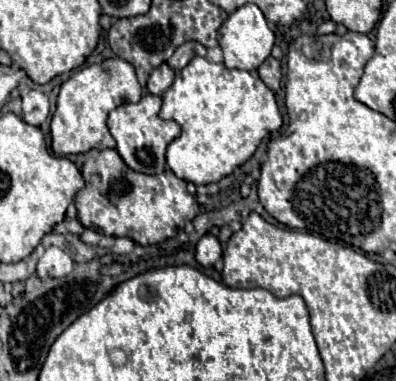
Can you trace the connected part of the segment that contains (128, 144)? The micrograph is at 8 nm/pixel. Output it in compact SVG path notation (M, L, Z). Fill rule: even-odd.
M144 94L140 102L122 104L108 114L108 128L118 144L116 150L126 162L126 166L150 176L158 176L166 170L166 148L174 138L180 136L180 126L176 122L166 122L158 118L160 104L162 100L158 96Z

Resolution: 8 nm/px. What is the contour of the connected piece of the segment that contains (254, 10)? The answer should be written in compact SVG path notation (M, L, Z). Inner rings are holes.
M246 4L238 8L234 14L228 16L228 20L220 26L218 32L220 48L224 52L224 66L226 68L238 68L238 70L258 70L258 66L270 56L272 46L274 46L274 32L268 28L268 22L260 8L256 4Z

